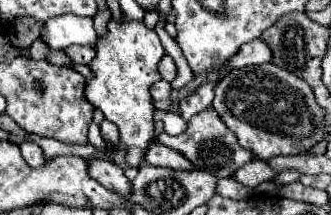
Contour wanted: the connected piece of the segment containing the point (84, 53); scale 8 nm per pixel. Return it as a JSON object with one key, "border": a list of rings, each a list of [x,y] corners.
{"border":[[[70,46],[70,48],[64,48],[64,52],[68,54],[68,58],[80,64],[88,64],[94,58],[94,48],[90,46]]]}

